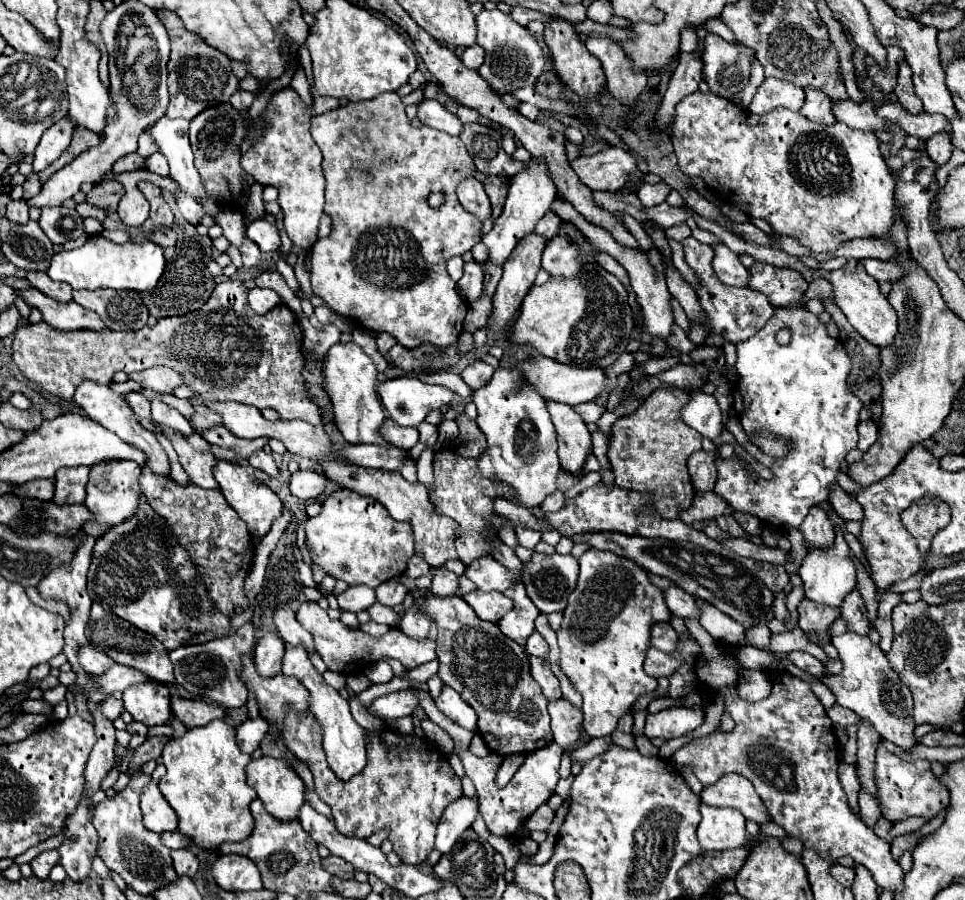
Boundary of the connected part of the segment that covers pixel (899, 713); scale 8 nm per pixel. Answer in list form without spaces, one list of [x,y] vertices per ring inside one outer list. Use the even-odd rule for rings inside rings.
[[[847,631],[841,637],[833,637],[831,643],[839,651],[843,671],[835,679],[823,679],[823,683],[833,689],[837,703],[853,709],[859,717],[869,719],[869,723],[883,739],[899,745],[901,749],[911,749],[917,743],[917,739],[913,737],[915,723],[911,689],[899,679],[897,671],[891,669],[889,659],[881,651],[881,647],[867,635],[857,635],[853,631]]]

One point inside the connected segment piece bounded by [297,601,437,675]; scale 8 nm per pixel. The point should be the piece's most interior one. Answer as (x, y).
(344, 650)

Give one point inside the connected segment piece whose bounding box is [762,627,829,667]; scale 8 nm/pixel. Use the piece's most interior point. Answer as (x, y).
(796, 640)

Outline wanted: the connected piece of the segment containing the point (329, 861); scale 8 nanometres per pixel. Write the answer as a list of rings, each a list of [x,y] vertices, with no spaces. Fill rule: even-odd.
[[[329,855],[327,859],[321,859],[325,871],[341,877],[341,879],[351,879],[353,877],[353,869],[349,867],[349,863],[345,863],[343,859],[337,859],[335,855]]]

